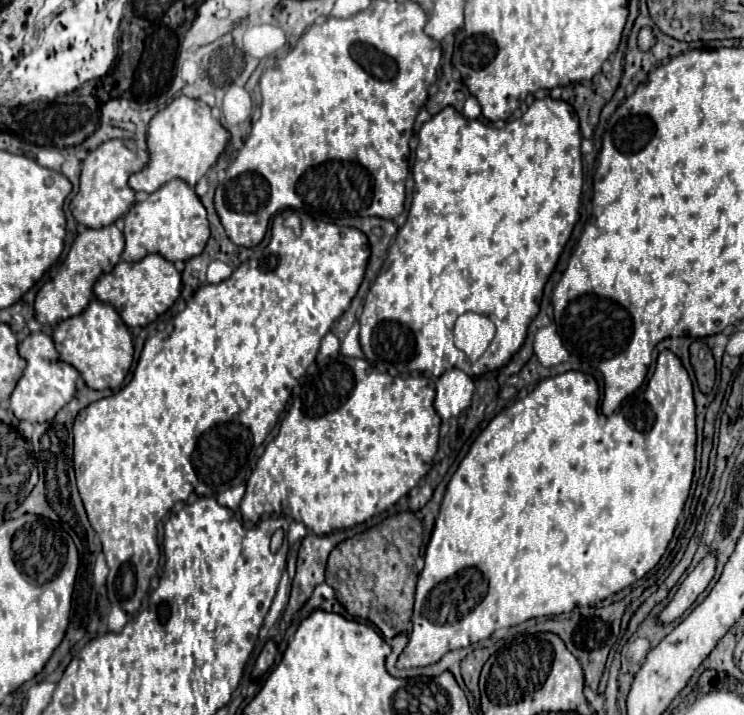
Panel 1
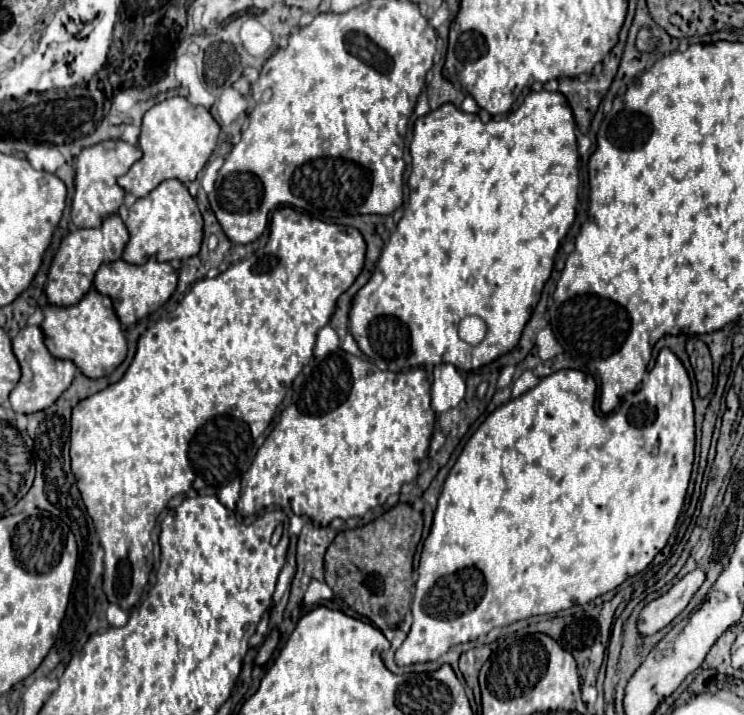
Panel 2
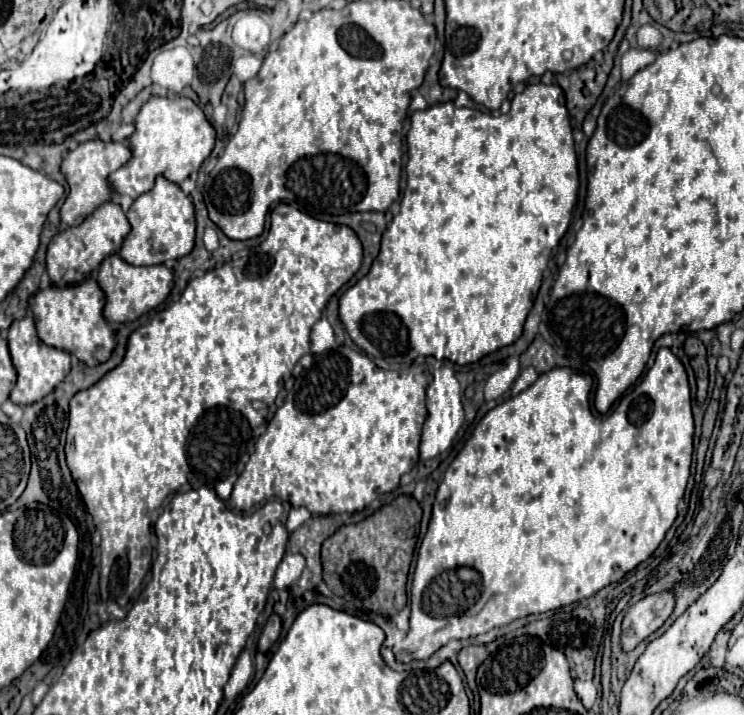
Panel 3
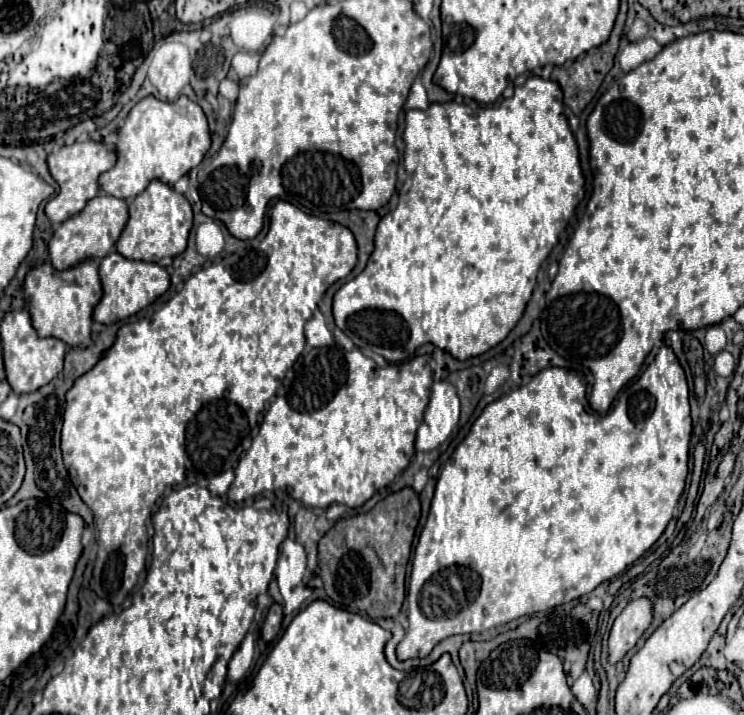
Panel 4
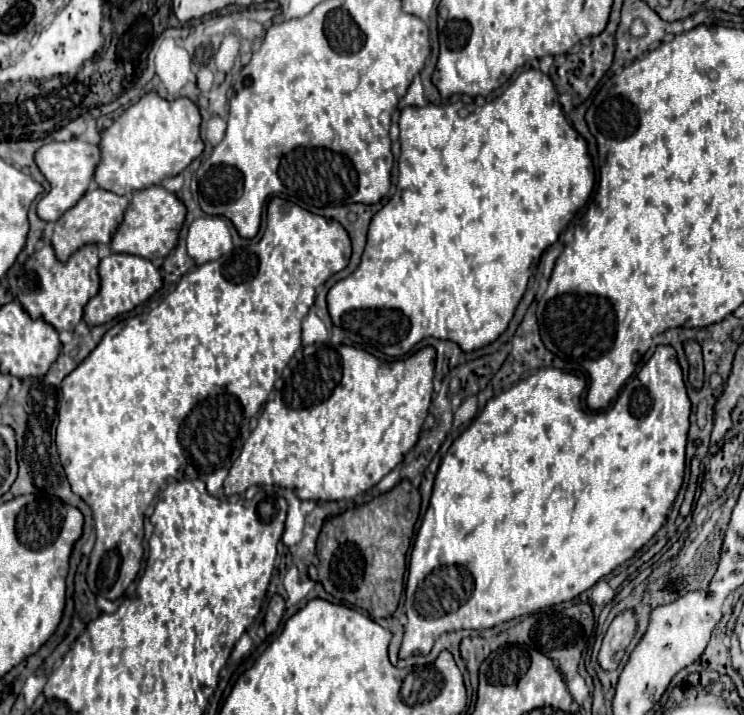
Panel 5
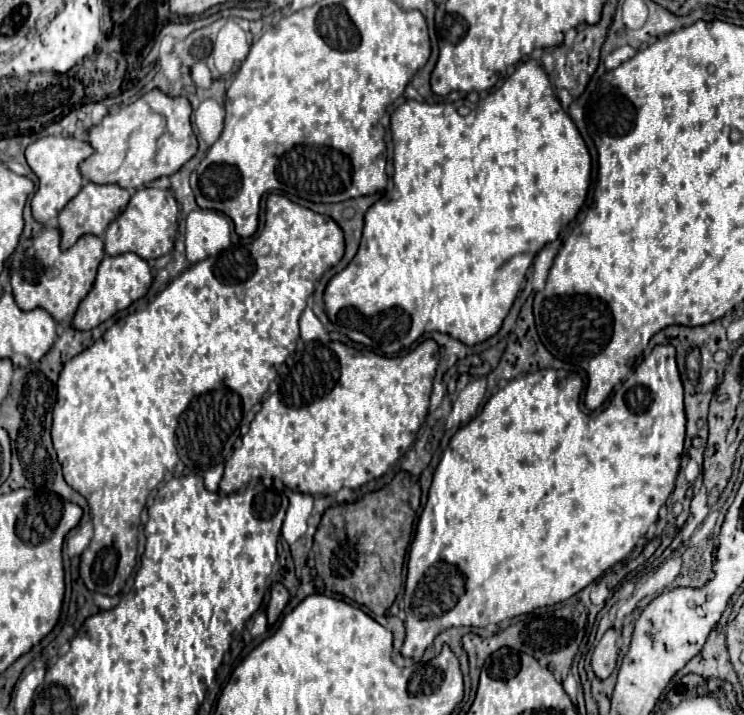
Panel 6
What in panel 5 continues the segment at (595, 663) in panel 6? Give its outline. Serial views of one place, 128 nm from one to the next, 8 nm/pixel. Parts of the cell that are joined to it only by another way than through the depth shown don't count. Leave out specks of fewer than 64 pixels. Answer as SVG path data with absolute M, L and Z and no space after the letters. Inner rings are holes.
M624 610L622 614L618 614L612 620L612 624L604 636L600 654L598 654L598 662L604 670L616 670L618 668L618 664L624 656L624 650L630 644L634 632L636 632L634 610Z

